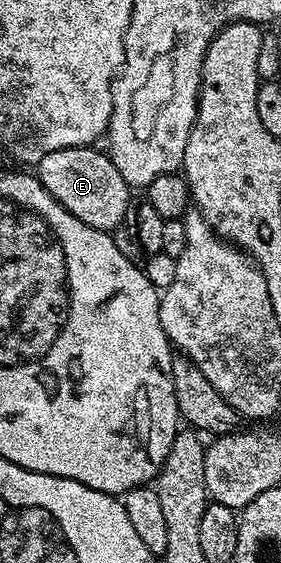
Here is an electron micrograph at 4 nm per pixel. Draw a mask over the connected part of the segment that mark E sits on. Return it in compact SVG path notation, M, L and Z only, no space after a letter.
M75 146L62 148L58 152L50 152L35 163L34 173L39 178L42 188L66 208L82 224L95 230L116 232L123 227L127 206L130 201L130 187L122 180L122 172L114 168L111 158L103 149L92 146Z

